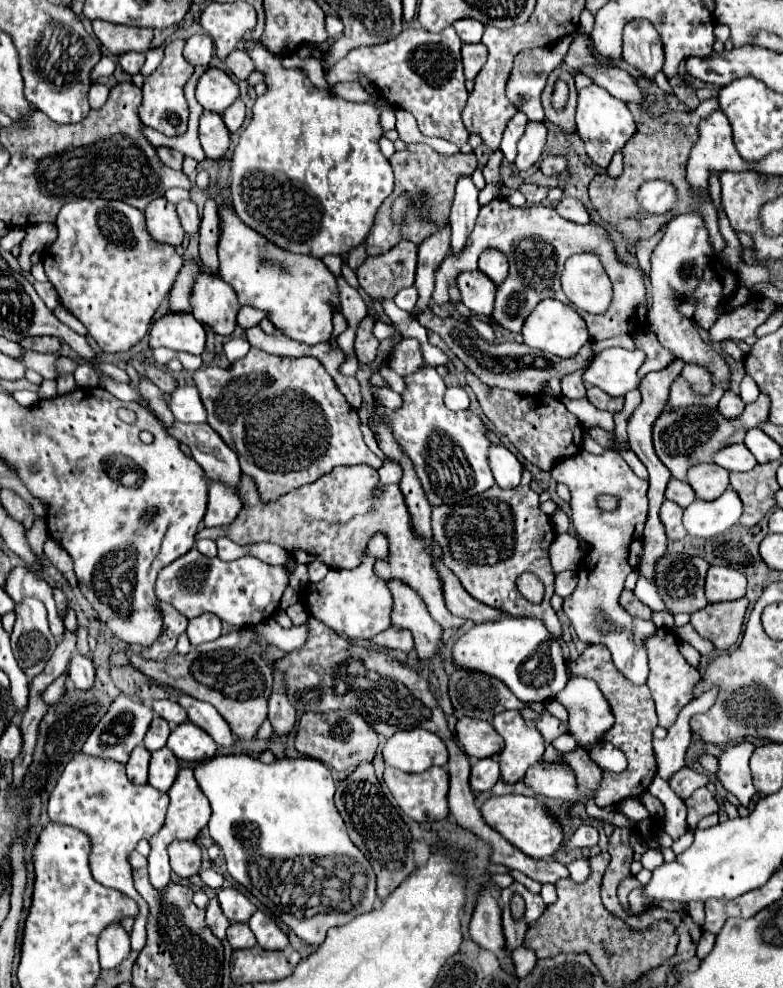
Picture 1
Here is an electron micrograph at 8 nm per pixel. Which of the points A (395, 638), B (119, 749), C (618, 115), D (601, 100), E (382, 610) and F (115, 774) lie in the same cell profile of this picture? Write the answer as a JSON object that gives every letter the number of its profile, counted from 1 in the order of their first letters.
{"A":1,"B":2,"C":3,"D":3,"E":4,"F":5}

